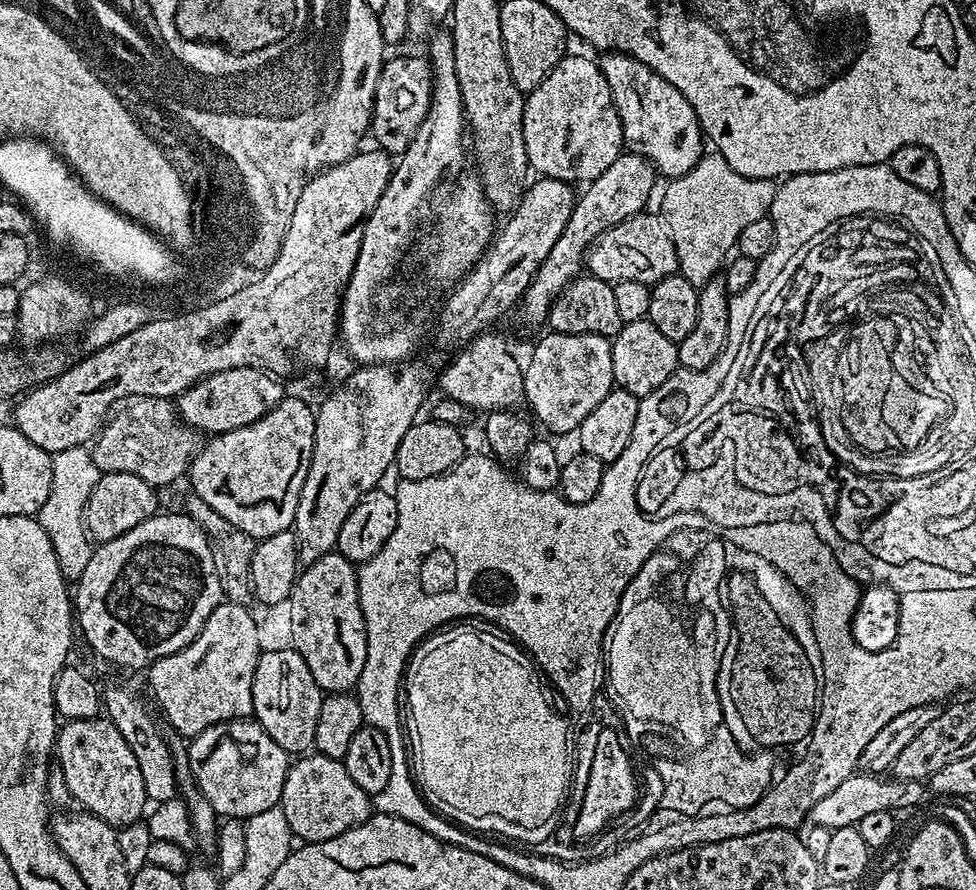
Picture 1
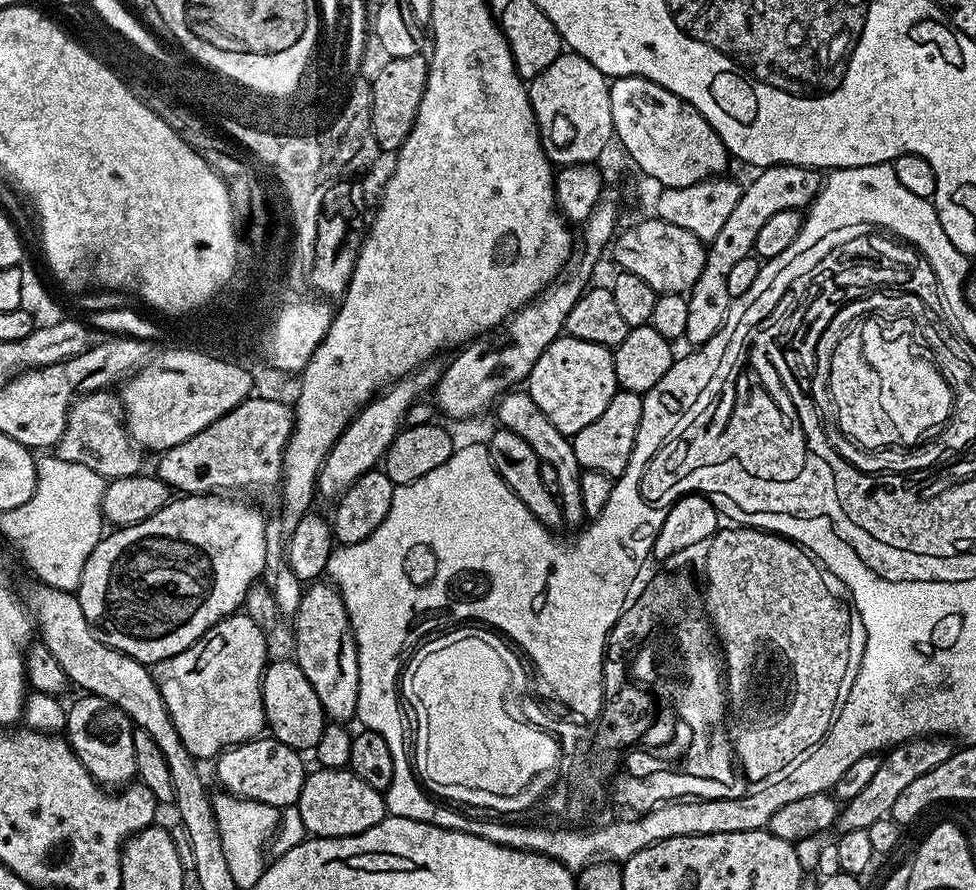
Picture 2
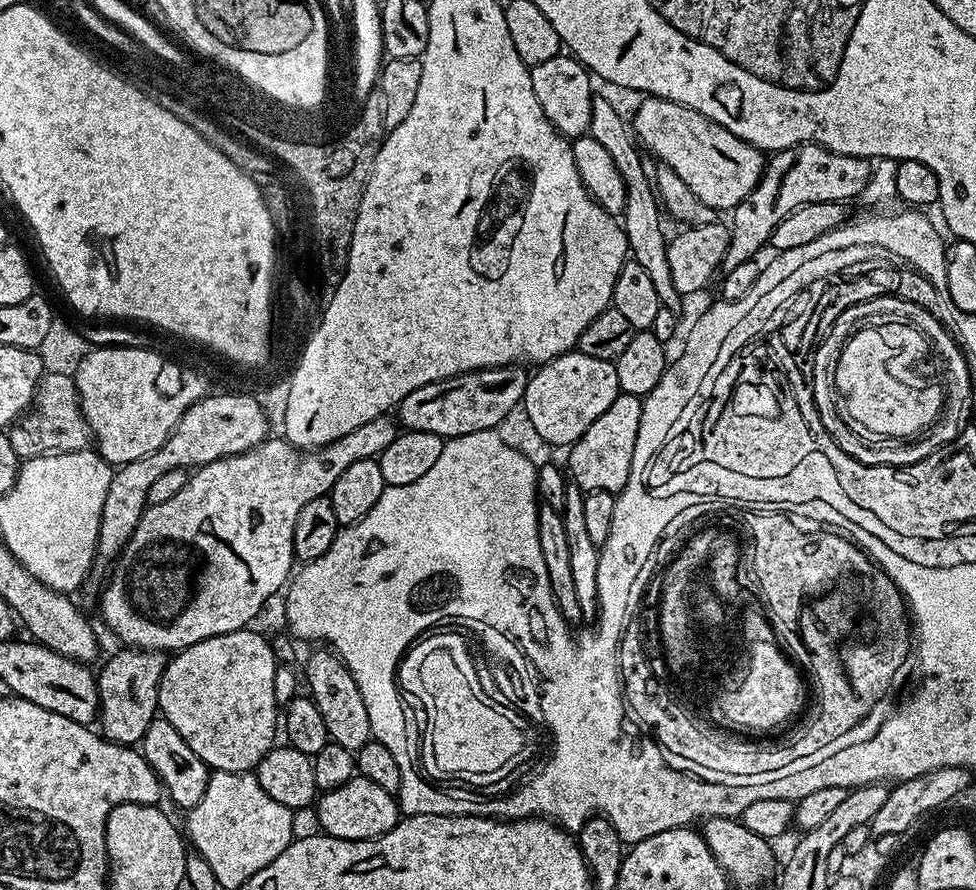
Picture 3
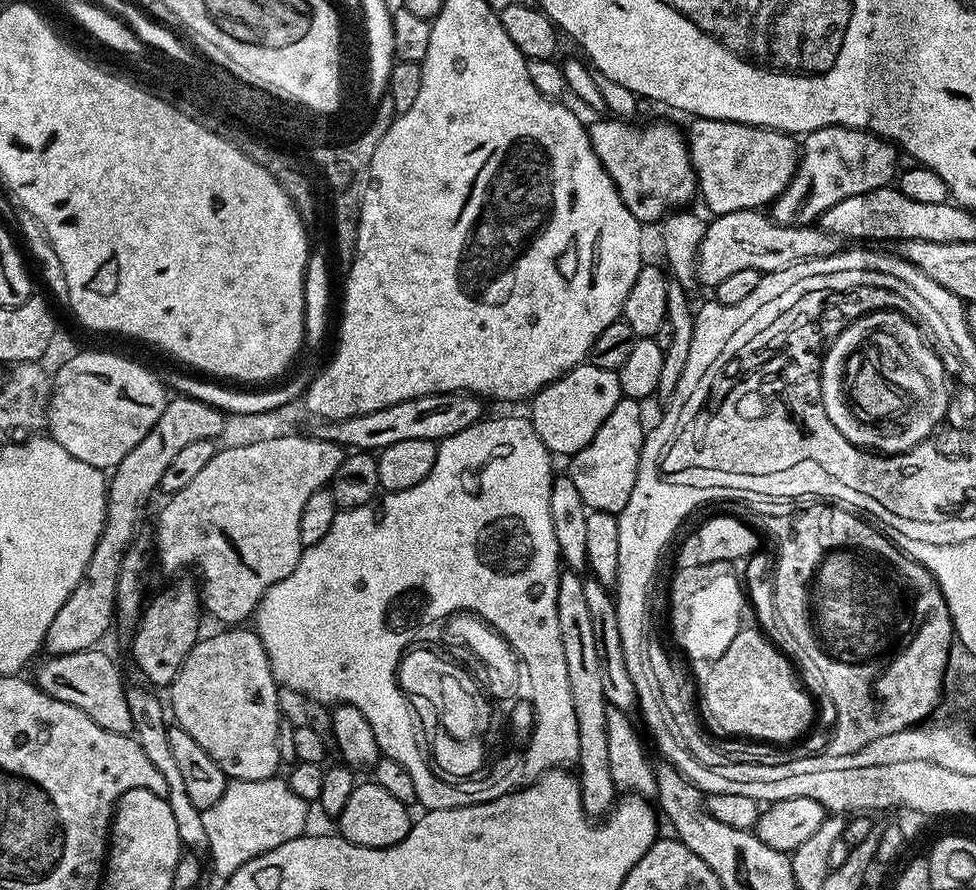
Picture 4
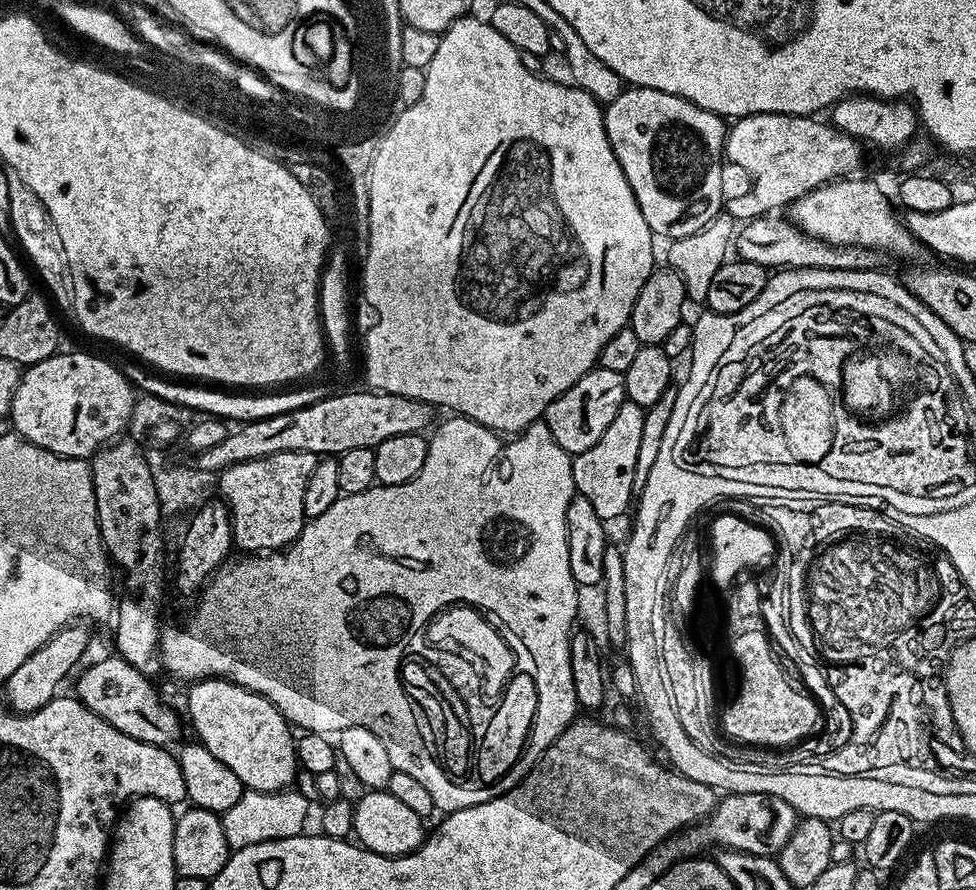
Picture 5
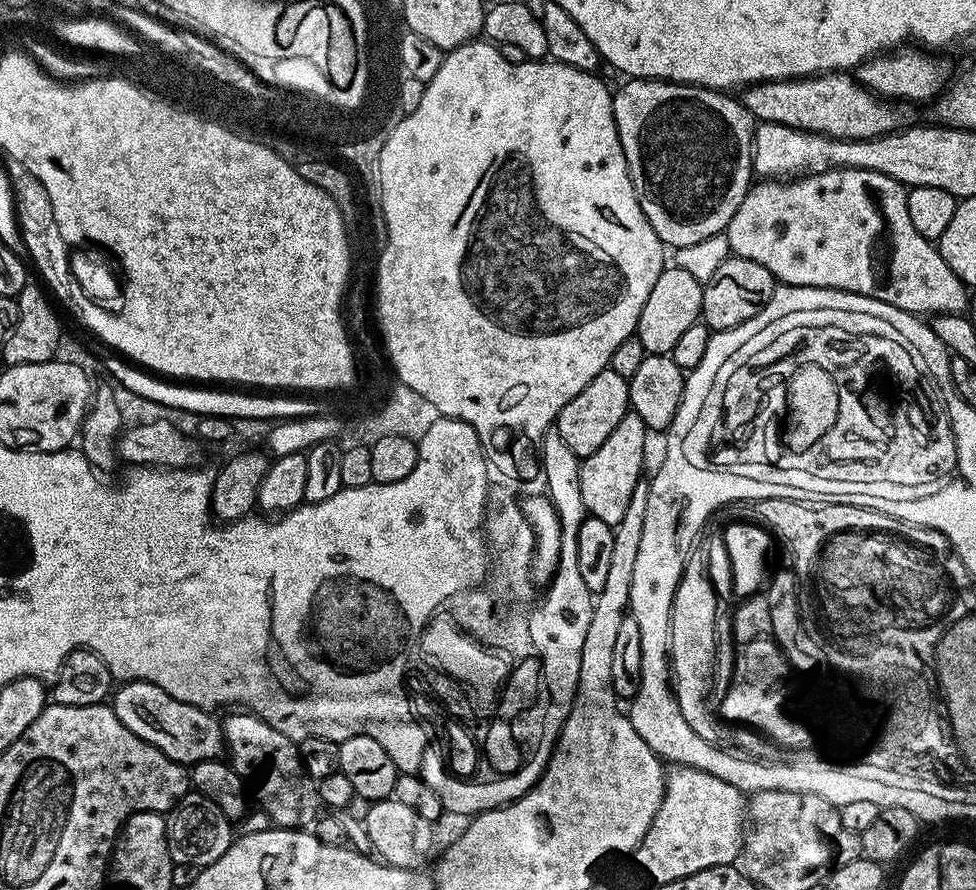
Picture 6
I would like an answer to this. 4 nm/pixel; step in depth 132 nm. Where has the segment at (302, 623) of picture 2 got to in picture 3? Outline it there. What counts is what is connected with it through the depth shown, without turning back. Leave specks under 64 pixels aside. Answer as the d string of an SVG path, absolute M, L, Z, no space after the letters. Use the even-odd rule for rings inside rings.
M320 646L310 652L308 660L303 661L302 668L308 679L307 691L326 722L329 741L338 746L346 746L346 750L351 752L357 752L366 746L366 742L372 739L373 730L370 718L366 715L366 702L362 702L362 690L358 690L358 682L339 656L327 647Z

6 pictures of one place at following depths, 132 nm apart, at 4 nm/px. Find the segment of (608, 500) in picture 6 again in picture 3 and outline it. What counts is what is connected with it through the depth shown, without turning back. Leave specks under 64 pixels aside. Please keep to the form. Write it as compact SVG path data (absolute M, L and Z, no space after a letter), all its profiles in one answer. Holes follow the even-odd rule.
M621 392L614 398L614 402L610 402L606 411L598 414L598 418L594 418L594 422L590 422L590 430L586 430L586 434L582 434L582 438L578 438L575 444L567 449L568 464L566 463L566 472L571 483L577 484L580 491L585 494L598 490L620 494L624 487L627 489L632 478L634 442L638 442L638 422L642 422L641 397L629 392Z

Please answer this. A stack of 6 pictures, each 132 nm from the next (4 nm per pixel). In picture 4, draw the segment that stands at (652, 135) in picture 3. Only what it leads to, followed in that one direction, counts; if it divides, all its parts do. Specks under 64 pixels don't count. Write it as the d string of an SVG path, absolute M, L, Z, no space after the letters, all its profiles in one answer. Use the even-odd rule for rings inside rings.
M696 118L691 123L692 125L686 128L686 139L688 153L692 159L692 169L696 171L698 196L699 199L704 199L704 204L712 211L713 217L747 208L763 209L771 205L794 178L796 167L800 164L801 149L795 135L779 132L777 128L759 128L753 124L739 124L729 120Z

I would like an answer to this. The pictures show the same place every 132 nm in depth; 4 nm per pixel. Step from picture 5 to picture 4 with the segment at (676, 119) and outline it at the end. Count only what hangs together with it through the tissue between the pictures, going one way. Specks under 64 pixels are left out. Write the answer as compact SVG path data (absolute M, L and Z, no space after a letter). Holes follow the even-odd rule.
M596 118L593 124L587 125L590 146L594 146L594 154L598 154L598 162L602 162L606 174L610 174L626 210L630 210L630 214L634 214L634 218L639 220L641 225L648 226L652 223L655 225L663 221L664 217L673 210L691 205L688 203L691 202L692 196L694 200L697 195L698 185L696 171L692 169L692 159L688 153L688 141L681 129L679 132L674 125L667 124L664 120L656 120L653 124L644 124L639 128L636 122L615 118L600 119L604 118Z

